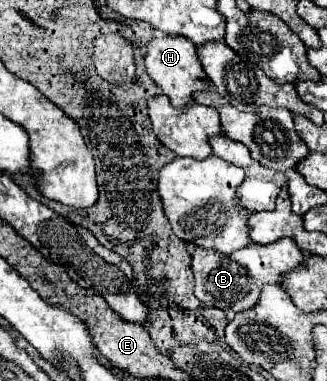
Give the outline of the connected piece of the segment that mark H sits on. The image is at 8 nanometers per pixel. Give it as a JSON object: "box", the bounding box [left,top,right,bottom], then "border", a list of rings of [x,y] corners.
{"box":[144,35,210,107],"border":[[[162,35],[162,37],[152,37],[150,43],[146,45],[146,55],[144,55],[144,65],[152,81],[162,89],[164,95],[170,97],[170,103],[176,107],[184,107],[192,101],[192,93],[204,91],[210,85],[210,79],[206,77],[204,69],[200,67],[198,55],[196,55],[196,45],[184,37],[172,37],[172,35]]]}

